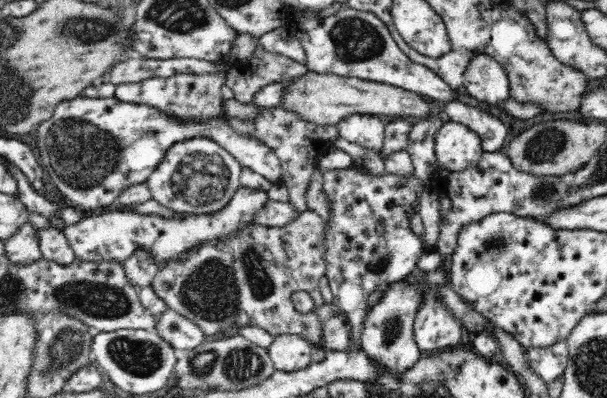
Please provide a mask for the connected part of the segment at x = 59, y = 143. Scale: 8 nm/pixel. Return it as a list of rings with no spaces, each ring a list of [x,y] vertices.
[[[79,96],[75,99],[62,101],[55,106],[53,115],[35,127],[37,133],[37,151],[39,159],[49,173],[53,185],[71,199],[73,207],[79,206],[86,212],[95,207],[106,208],[113,204],[127,187],[147,181],[151,172],[166,155],[167,151],[181,141],[187,139],[209,139],[223,147],[243,167],[259,173],[270,182],[282,177],[280,159],[267,144],[252,135],[243,135],[232,128],[232,121],[224,117],[199,117],[199,119],[179,119],[165,113],[148,103],[127,103],[115,96],[93,99]]]

